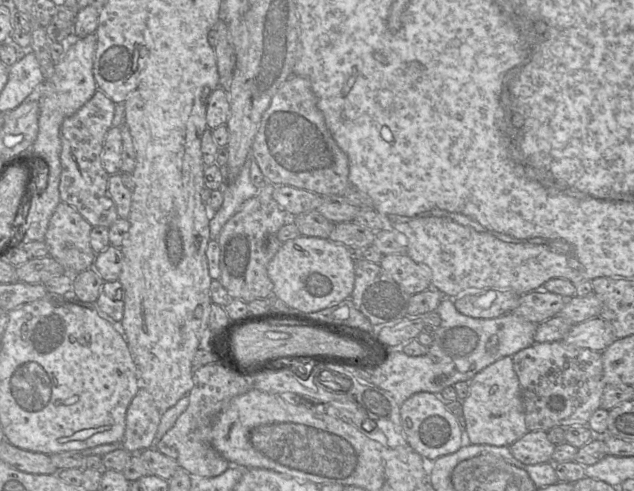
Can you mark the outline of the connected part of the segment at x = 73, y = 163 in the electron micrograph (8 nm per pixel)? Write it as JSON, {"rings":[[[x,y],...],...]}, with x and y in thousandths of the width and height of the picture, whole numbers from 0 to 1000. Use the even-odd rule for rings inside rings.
{"rings":[[[153,181],[134,214],[101,242],[95,263],[95,403],[117,422],[145,462],[174,464],[188,444],[183,418],[170,393],[174,356],[164,344],[159,326],[167,273],[177,259],[181,216],[183,212],[162,185]]]}

